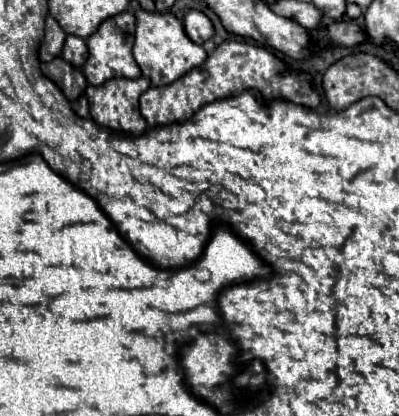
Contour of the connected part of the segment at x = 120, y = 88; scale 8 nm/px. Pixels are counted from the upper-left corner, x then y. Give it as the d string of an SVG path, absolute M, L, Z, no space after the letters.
M140 76L140 78L112 78L108 82L104 82L102 86L88 86L86 88L86 96L90 102L90 116L92 120L102 126L102 128L110 128L114 132L126 132L126 134L142 134L148 124L144 120L144 116L140 114L138 108L138 98L144 90L150 88L150 80Z

